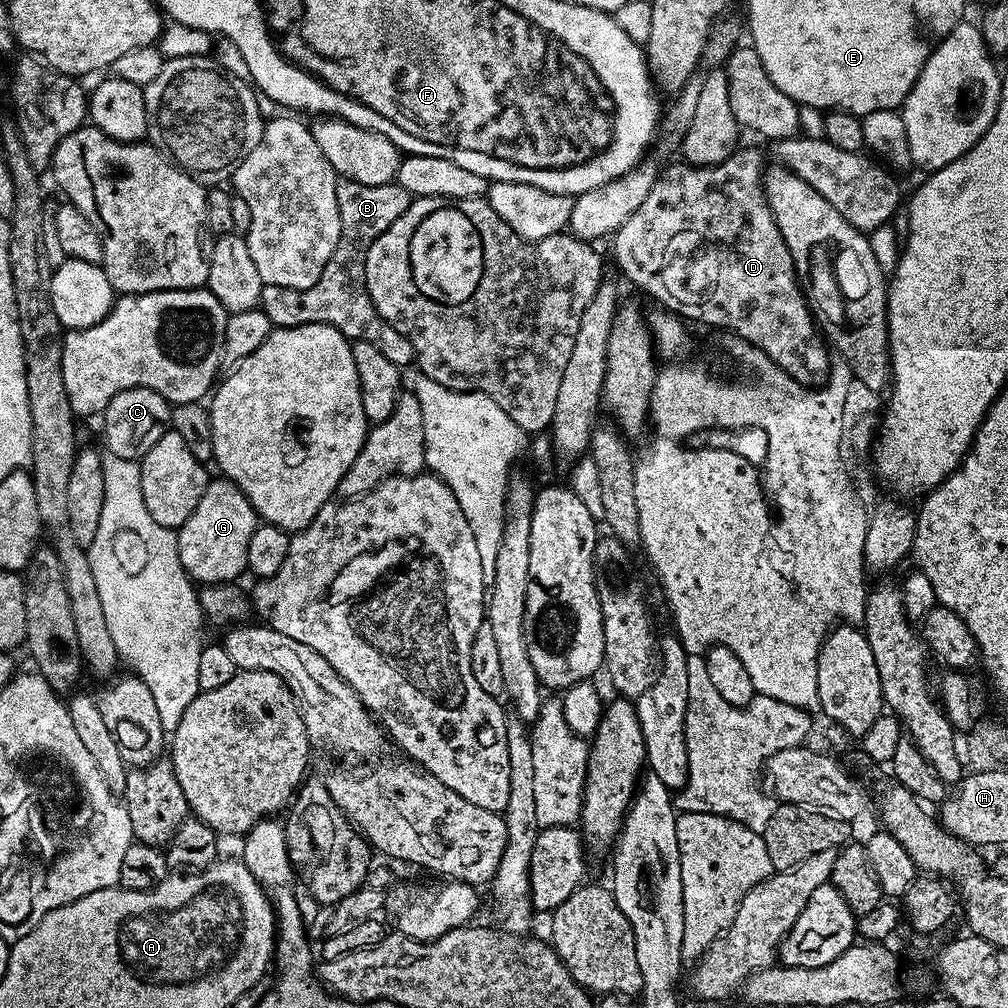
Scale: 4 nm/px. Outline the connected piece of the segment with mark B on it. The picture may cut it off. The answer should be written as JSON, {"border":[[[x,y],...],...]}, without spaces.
{"border":[[[340,178],[336,181],[336,190],[338,214],[341,215],[341,236],[338,238],[333,256],[326,262],[326,266],[322,270],[321,277],[309,289],[264,285],[264,289],[260,291],[258,306],[264,311],[266,318],[270,318],[270,322],[275,327],[293,328],[307,324],[329,324],[337,328],[342,335],[347,336],[349,341],[369,340],[374,342],[374,346],[378,346],[378,350],[382,350],[382,354],[386,354],[386,358],[390,358],[390,362],[397,364],[401,370],[407,369],[407,364],[411,365],[416,358],[414,346],[410,346],[410,338],[398,334],[398,330],[394,330],[394,326],[390,326],[390,322],[386,322],[376,312],[376,307],[364,281],[364,263],[372,243],[412,205],[414,197],[402,185],[395,182],[382,186],[366,186],[362,182]]]}

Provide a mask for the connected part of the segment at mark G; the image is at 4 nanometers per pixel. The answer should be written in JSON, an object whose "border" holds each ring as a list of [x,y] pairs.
{"border":[[[227,478],[209,479],[194,514],[176,532],[178,558],[184,567],[184,573],[197,585],[231,584],[239,581],[240,571],[248,567],[246,550],[250,547],[250,534],[254,534],[258,517],[254,506],[238,490],[233,480]]]}

